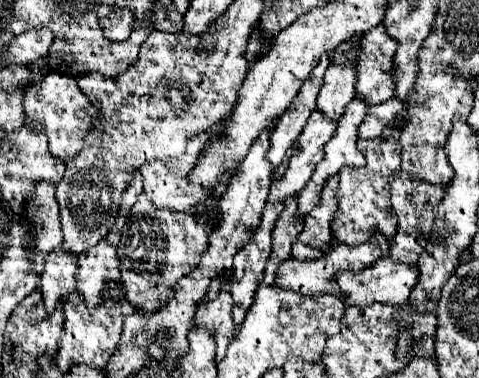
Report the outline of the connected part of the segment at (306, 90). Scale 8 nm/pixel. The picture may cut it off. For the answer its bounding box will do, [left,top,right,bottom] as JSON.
[267,55,329,167]

